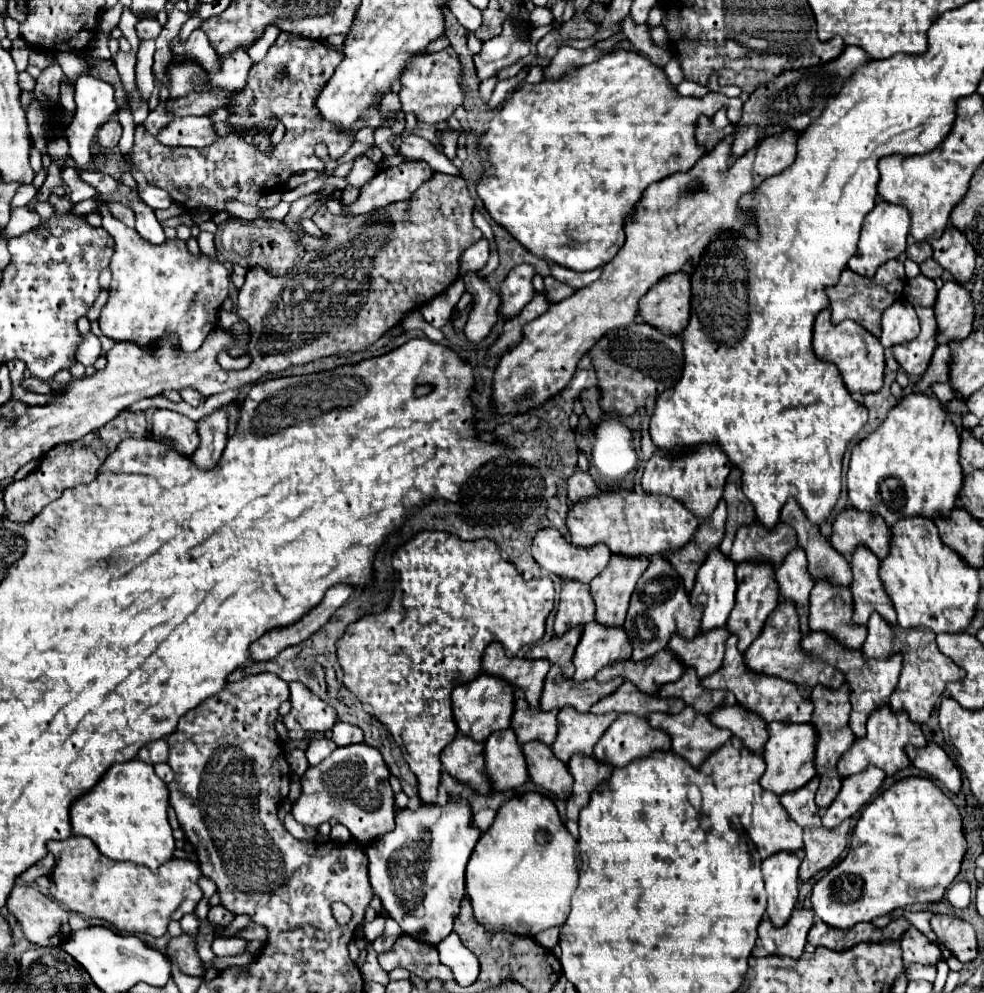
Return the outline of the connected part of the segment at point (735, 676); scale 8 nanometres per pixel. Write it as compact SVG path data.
M731 635L725 643L725 661L719 671L715 671L711 677L705 677L701 681L703 687L707 689L729 689L735 693L737 703L743 705L745 709L761 715L767 723L771 721L789 721L791 723L809 723L811 713L813 713L813 703L811 703L811 687L797 687L795 683L781 681L779 677L769 677L769 675L759 675L751 671L745 665L745 655L739 653L737 649L737 637Z

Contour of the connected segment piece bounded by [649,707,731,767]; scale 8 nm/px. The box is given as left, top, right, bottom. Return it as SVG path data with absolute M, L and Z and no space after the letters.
M685 707L677 715L651 713L649 723L667 731L673 739L671 749L685 757L693 767L699 767L709 753L719 749L731 737L729 729L715 727L707 715L701 715L691 707Z

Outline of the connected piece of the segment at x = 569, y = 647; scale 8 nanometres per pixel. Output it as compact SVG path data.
M581 625L571 627L563 635L553 635L547 643L533 645L527 651L527 657L529 659L547 659L551 663L557 663L567 677L573 677L575 667L571 663L571 657L573 657L575 647L577 647L577 643L581 639L581 633L583 633L583 627Z

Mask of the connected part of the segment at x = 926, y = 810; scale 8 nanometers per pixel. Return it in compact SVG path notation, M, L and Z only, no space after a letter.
M905 777L885 789L881 795L877 795L863 809L861 819L851 833L849 853L813 887L813 911L827 925L837 929L849 929L855 923L873 921L875 917L887 915L913 903L939 902L946 894L947 887L959 875L965 851L967 841L963 835L963 817L955 803L937 787L933 779Z

